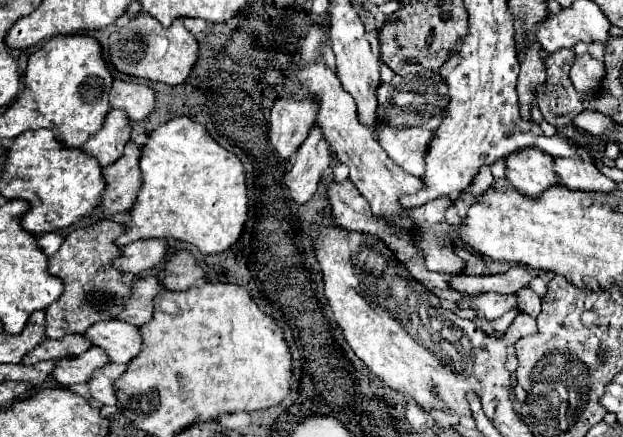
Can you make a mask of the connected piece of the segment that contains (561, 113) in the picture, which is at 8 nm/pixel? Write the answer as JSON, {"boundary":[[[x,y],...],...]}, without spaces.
{"boundary":[[[562,49],[554,55],[544,57],[546,83],[536,91],[536,105],[540,107],[544,121],[554,125],[556,129],[568,125],[582,111],[580,93],[574,89],[568,77],[572,61],[572,49]]]}

